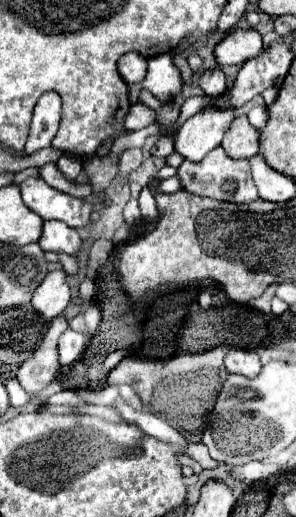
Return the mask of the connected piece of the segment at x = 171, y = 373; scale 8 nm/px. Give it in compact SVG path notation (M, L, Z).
M212 348L200 354L182 354L168 362L124 358L108 374L108 384L130 384L148 412L160 416L172 428L192 438L202 434L204 426L208 424L208 412L212 412L216 396L220 394L220 388L228 378L224 356L226 348Z

